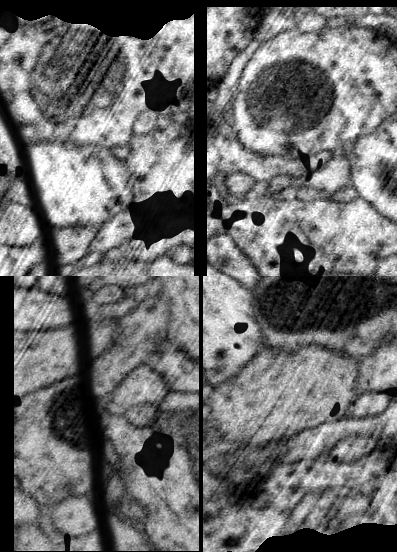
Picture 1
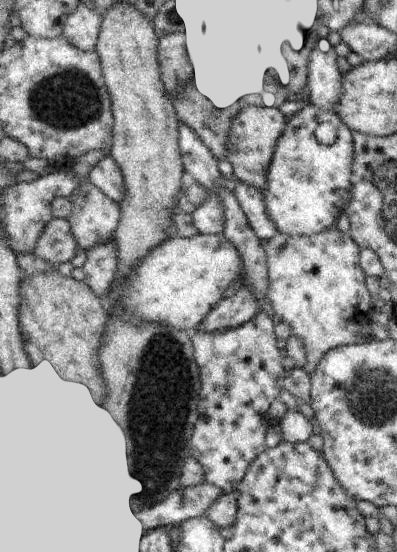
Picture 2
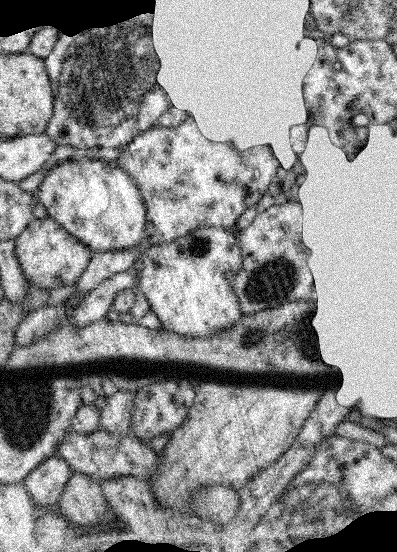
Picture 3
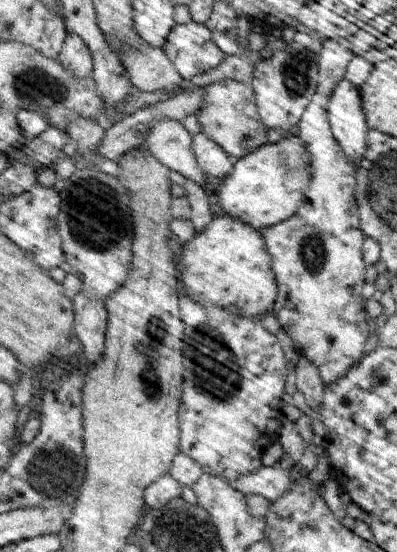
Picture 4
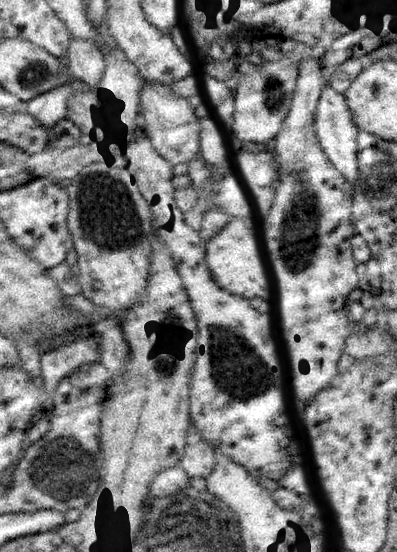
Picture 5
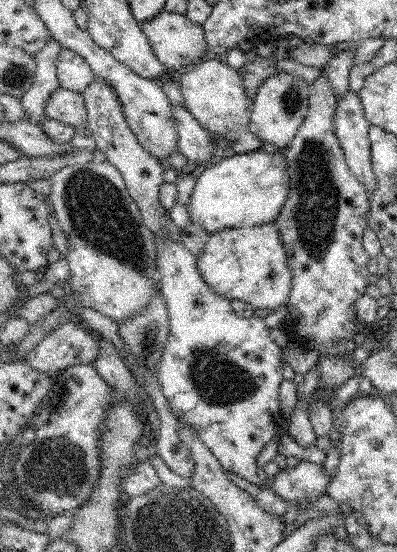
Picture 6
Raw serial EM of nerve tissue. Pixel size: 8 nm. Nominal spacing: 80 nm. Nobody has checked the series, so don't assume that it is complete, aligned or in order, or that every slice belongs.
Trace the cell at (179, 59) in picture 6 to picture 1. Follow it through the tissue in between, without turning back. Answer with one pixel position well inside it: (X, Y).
(3, 264)

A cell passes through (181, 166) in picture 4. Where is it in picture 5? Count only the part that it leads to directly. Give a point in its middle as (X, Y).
(176, 131)

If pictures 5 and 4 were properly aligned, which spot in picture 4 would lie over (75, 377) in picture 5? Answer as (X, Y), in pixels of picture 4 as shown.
(64, 379)

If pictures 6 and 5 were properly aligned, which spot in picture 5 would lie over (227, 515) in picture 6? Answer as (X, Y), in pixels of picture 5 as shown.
(244, 511)

